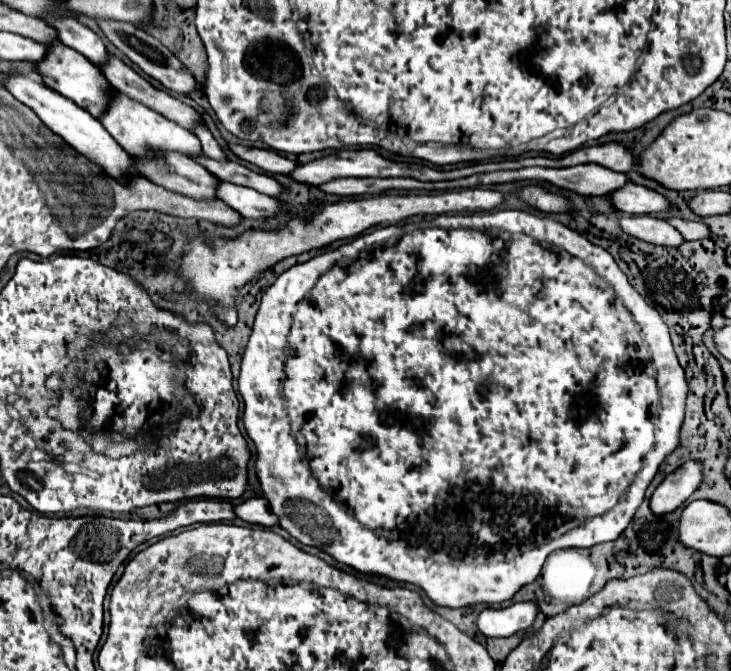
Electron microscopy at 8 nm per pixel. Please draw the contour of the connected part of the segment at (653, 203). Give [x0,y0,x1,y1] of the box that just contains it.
[610,180,674,214]

